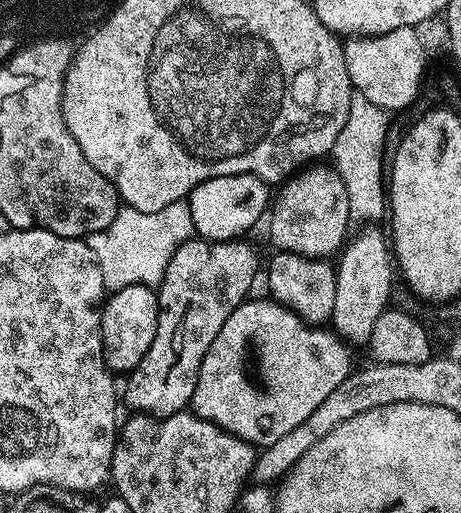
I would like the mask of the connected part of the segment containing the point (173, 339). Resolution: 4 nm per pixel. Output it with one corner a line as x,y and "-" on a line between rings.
244,239
191,240
182,242
173,251
164,269
164,278
158,284
160,310
154,343
142,355
142,363
127,374
128,386
122,389
123,404
125,401
140,415
159,419
185,412
191,406
198,371
210,343
218,339
222,323
249,296
248,288
256,277
256,268
262,265

